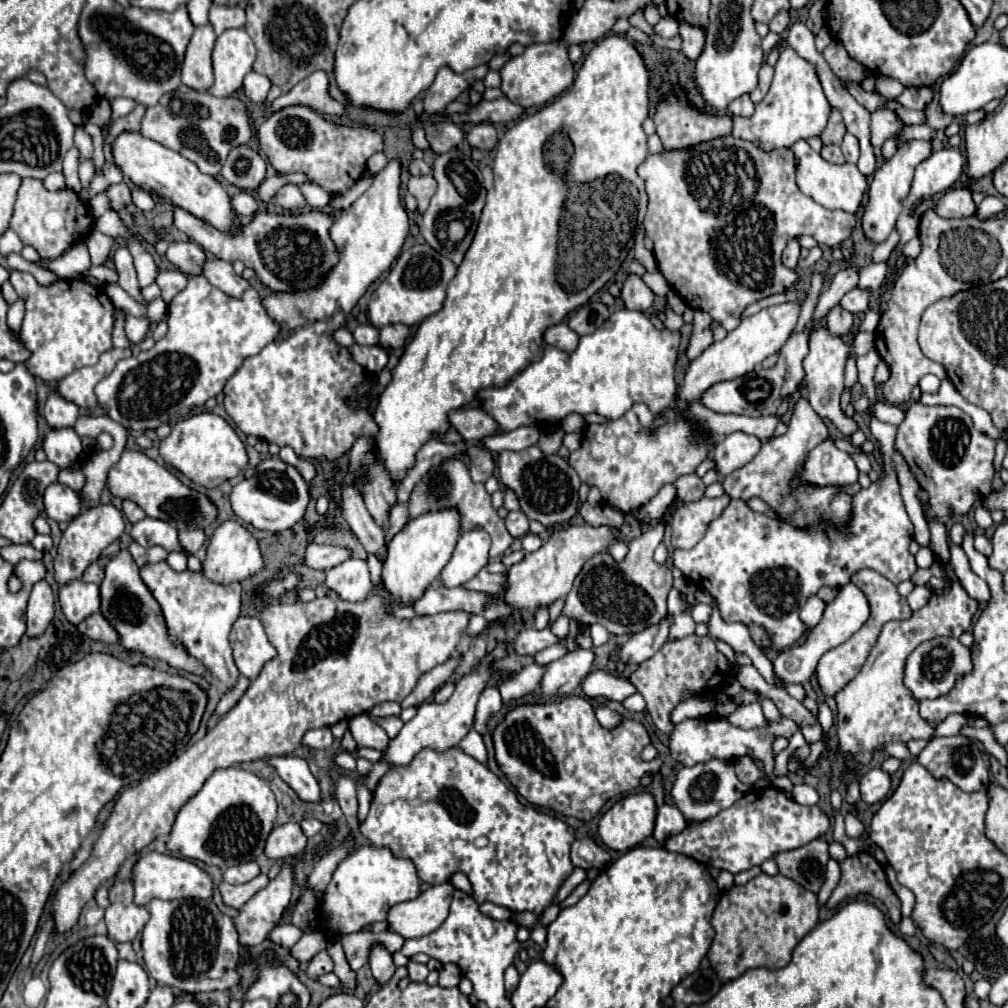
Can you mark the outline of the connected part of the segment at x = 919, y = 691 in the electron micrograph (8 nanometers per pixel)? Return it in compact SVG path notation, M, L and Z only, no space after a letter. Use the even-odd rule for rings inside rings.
M934 637L922 645L918 645L906 659L906 667L904 667L904 685L908 687L908 691L912 693L912 697L916 697L916 701L924 701L924 699L936 699L940 695L946 695L956 679L960 675L970 673L972 669L972 655L970 649L966 649L958 639L954 637Z

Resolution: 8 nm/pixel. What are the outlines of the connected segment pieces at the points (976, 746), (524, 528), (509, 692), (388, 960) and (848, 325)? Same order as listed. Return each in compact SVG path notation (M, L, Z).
M956 735L956 737L936 737L928 741L928 745L916 757L916 761L922 767L926 767L934 779L948 779L958 789L966 793L974 793L974 791L986 791L990 785L990 773L982 757L984 757L984 751L978 741L970 741L968 737Z
M510 511L506 517L506 529L512 537L524 537L528 533L528 517L522 511Z
M528 665L528 675L524 675L524 671L520 671L514 679L506 681L502 687L500 687L500 693L502 693L502 701L508 703L516 697L524 697L526 693L534 691L538 685L540 685L540 679L542 679L544 673L540 673L540 665Z
M374 947L370 953L370 969L372 969L372 975L378 981L378 985L386 985L392 979L396 965L392 963L392 955L386 953L386 949Z
M838 307L830 311L830 317L826 317L826 329L832 337L848 337L854 329L854 317L846 309Z

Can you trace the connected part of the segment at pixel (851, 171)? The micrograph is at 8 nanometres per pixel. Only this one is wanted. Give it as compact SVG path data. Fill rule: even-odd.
M806 141L794 143L792 151L796 155L796 183L804 195L812 197L816 203L820 203L826 209L842 209L848 213L858 211L858 207L864 199L864 193L868 189L868 183L856 165L852 165L852 163L844 163L844 165L828 163L820 157L820 153L812 151Z

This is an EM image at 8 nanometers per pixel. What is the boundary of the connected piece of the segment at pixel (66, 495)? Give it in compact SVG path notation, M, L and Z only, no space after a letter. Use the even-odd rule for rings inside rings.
M50 483L46 487L44 507L46 507L46 515L58 523L60 521L70 523L82 511L76 491L72 491L70 487L66 487L62 483Z

